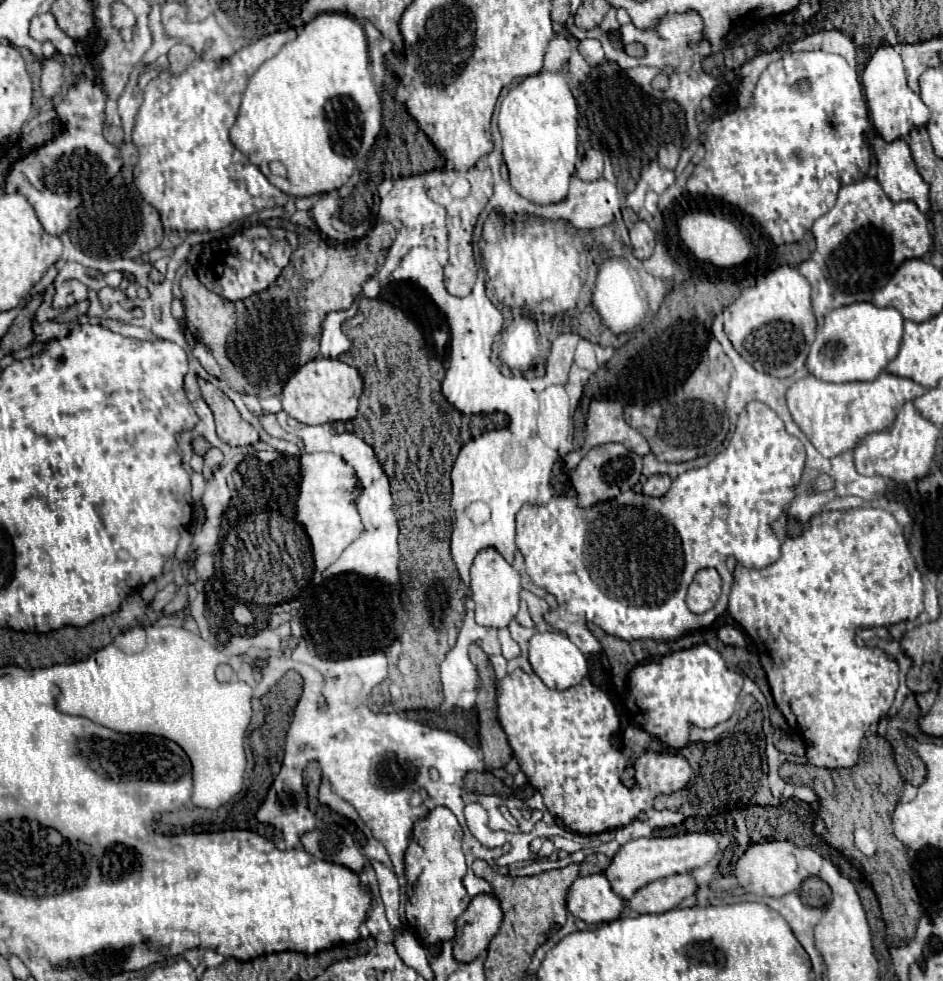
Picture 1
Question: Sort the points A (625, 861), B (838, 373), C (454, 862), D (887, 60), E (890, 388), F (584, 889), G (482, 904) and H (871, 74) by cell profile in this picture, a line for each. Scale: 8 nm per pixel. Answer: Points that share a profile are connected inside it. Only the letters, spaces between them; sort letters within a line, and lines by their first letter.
A
B
C
D H
E
F
G

